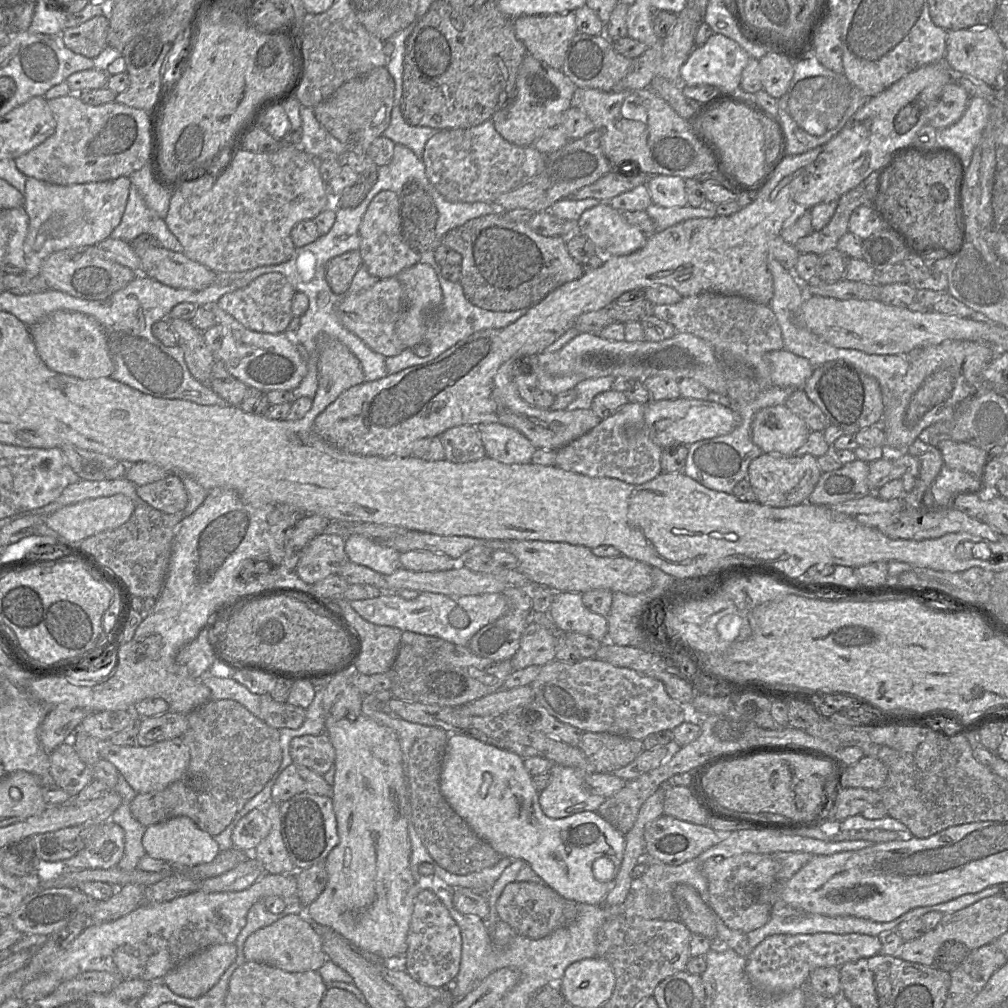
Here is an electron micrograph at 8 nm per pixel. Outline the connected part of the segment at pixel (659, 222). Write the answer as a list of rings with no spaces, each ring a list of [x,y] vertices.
[[[651,203],[645,210],[655,221],[656,232],[663,231],[670,226],[683,222],[691,218],[713,218],[717,216],[713,206],[704,205],[692,207],[661,207]]]

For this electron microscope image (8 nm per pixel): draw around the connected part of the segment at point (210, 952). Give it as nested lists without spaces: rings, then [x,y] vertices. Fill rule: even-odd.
[[[217,944],[189,957],[163,976],[176,994],[199,998],[207,993],[237,957],[236,944]]]

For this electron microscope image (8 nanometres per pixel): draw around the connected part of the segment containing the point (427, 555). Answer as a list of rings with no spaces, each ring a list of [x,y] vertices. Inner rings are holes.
[[[412,550],[400,553],[400,567],[414,572],[437,572],[454,568],[459,561],[428,550]]]

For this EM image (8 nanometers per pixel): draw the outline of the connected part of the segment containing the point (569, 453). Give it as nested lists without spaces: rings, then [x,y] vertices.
[[[627,402],[613,415],[601,420],[594,428],[556,451],[555,466],[589,477],[616,478],[628,484],[646,483],[662,473],[660,459],[663,448],[655,444],[644,420],[646,404]]]

